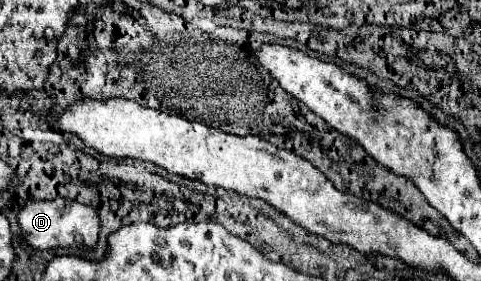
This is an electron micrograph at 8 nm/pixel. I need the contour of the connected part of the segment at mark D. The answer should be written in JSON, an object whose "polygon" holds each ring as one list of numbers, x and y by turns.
{"polygon":[[57,197,53,201,33,201,29,199,17,213,17,223,27,245,33,249,57,249,57,247,95,247,99,235,97,213,73,199]]}

